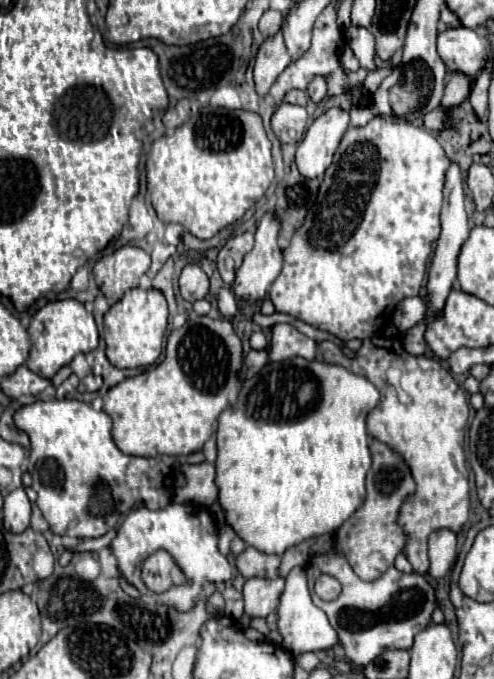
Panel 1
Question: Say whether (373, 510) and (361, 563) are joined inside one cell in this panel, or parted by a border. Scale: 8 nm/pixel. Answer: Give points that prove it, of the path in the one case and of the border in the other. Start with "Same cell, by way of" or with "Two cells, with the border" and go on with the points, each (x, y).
Same cell, by way of (363, 536)

